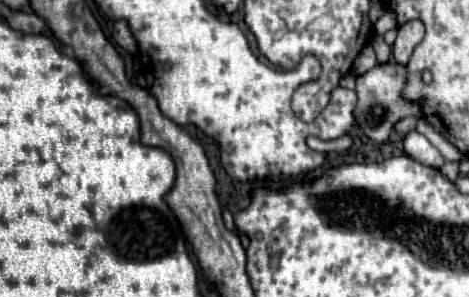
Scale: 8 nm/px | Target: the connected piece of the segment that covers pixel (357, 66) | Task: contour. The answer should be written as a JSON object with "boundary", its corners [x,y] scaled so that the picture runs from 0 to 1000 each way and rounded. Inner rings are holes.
{"boundary":[[[785,152],[785,158],[759,192],[759,205],[755,205],[755,219],[751,219],[751,246],[755,246],[755,253],[772,253],[772,246],[789,239],[797,219],[802,219],[802,178],[797,178],[793,152]]]}

